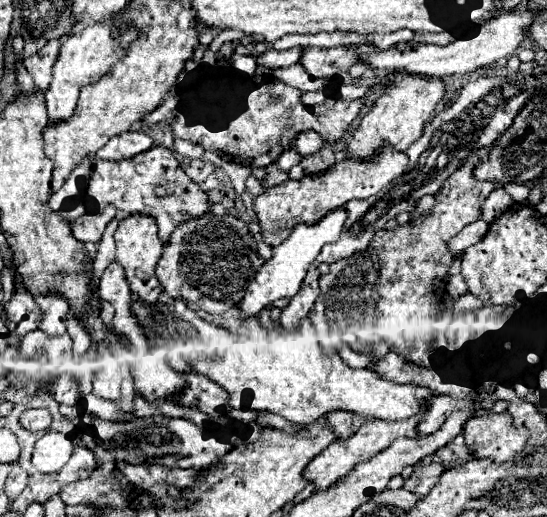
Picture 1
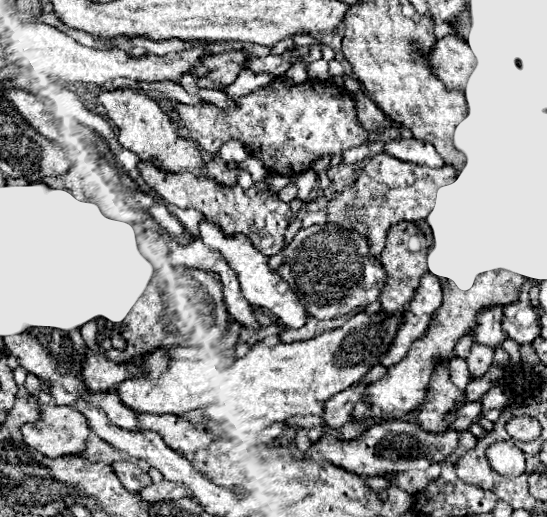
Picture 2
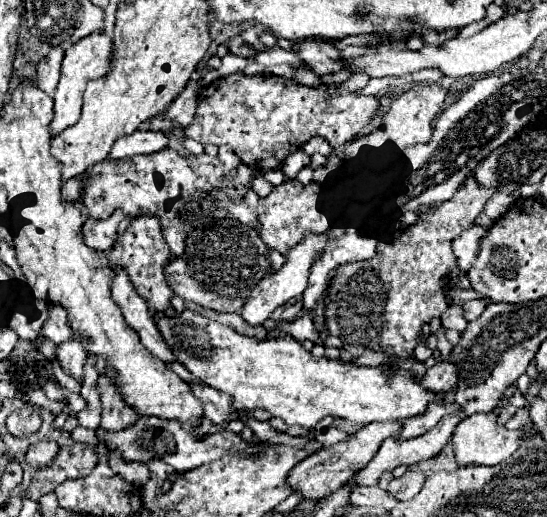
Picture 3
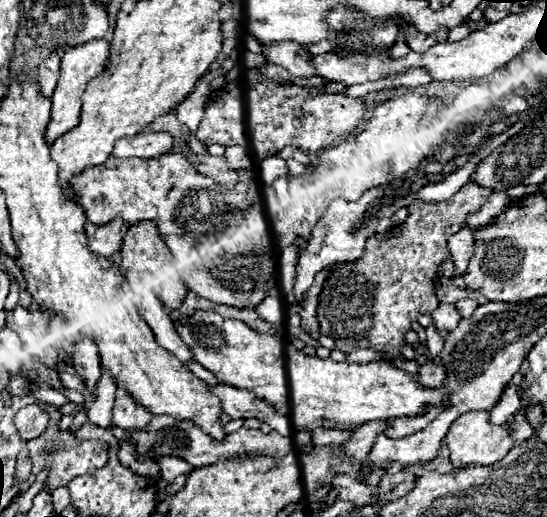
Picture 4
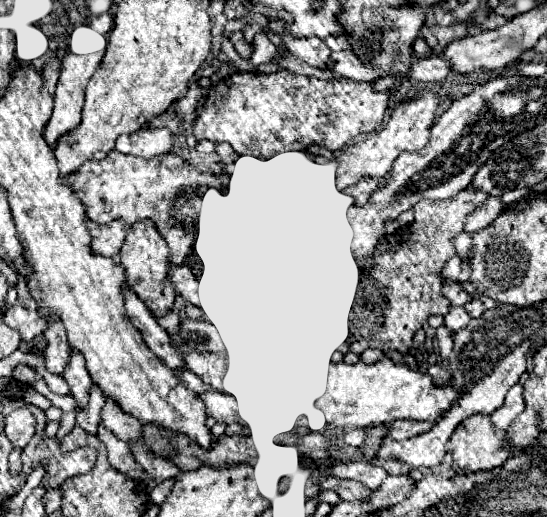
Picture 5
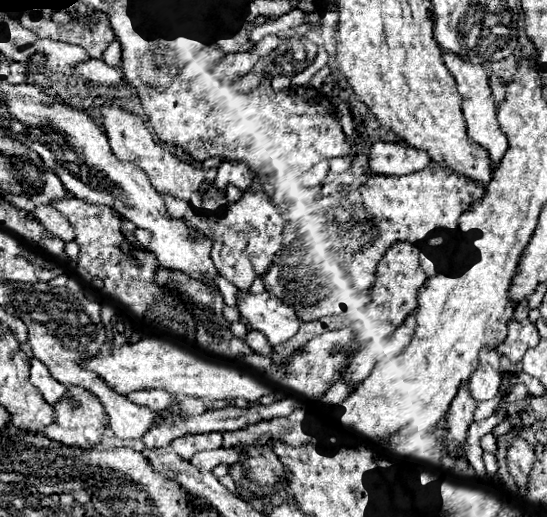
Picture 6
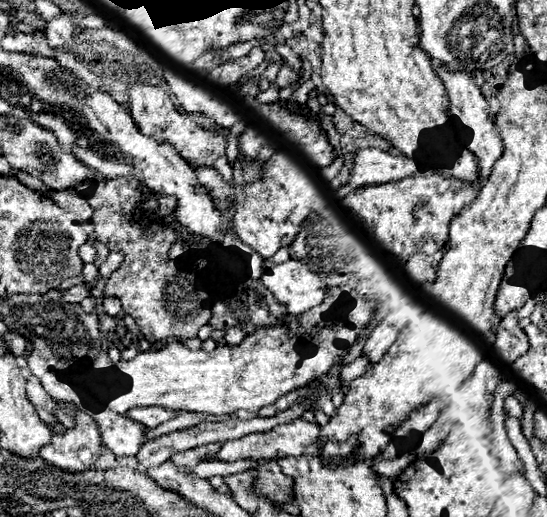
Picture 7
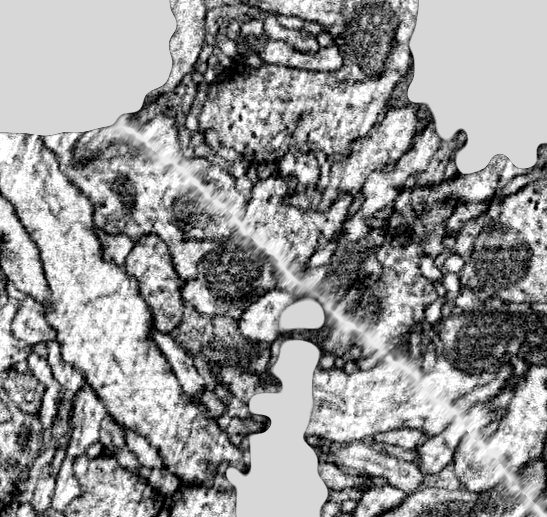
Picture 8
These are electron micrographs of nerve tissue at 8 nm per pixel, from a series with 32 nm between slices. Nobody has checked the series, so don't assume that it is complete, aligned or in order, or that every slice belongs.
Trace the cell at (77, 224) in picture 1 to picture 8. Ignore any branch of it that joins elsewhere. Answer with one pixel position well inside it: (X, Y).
(116, 248)

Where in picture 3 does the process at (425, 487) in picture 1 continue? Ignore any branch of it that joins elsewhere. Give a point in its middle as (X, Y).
(408, 487)

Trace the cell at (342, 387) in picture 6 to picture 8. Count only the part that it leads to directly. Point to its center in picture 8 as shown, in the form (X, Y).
(208, 398)

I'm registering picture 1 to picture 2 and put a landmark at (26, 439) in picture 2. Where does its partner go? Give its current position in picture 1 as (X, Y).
(524, 446)

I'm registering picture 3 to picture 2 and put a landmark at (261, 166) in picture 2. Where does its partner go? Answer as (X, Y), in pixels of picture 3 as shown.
(288, 159)

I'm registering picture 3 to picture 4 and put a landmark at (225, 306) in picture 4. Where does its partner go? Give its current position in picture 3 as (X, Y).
(210, 310)

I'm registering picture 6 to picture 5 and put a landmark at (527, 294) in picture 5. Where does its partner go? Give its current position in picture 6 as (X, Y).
(23, 271)

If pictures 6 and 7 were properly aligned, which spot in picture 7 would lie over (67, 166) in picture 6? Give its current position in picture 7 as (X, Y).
(84, 143)

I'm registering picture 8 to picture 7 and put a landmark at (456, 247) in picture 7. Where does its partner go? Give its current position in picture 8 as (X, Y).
(85, 229)

